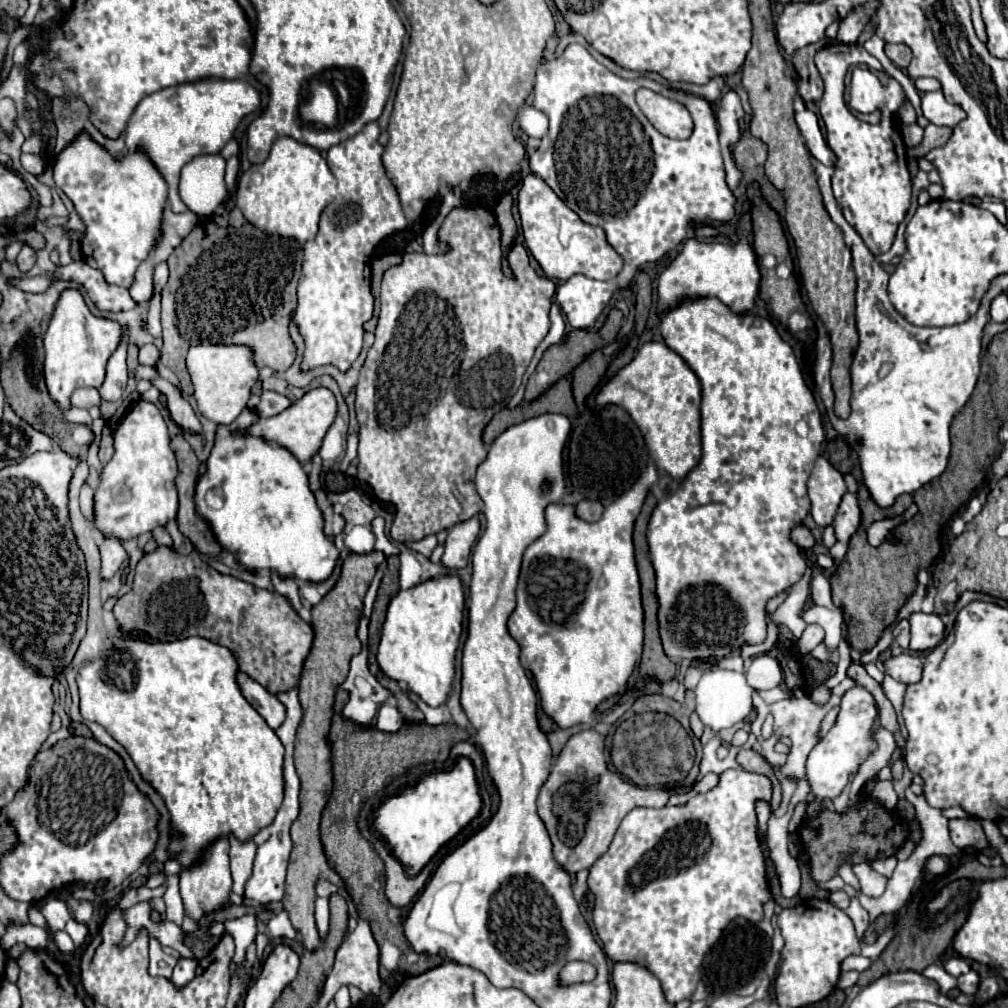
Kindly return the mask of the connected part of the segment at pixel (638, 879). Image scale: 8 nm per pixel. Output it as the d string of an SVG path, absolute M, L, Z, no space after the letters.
M742 768L726 770L710 792L696 794L686 804L634 808L628 812L608 850L590 868L588 888L596 898L592 920L606 956L612 962L634 962L648 968L660 980L670 1004L694 994L706 952L732 920L746 918L758 924L764 918L762 906L772 898L772 892L766 880L766 858L758 840L756 800L770 802L770 798L772 782L768 776Z

